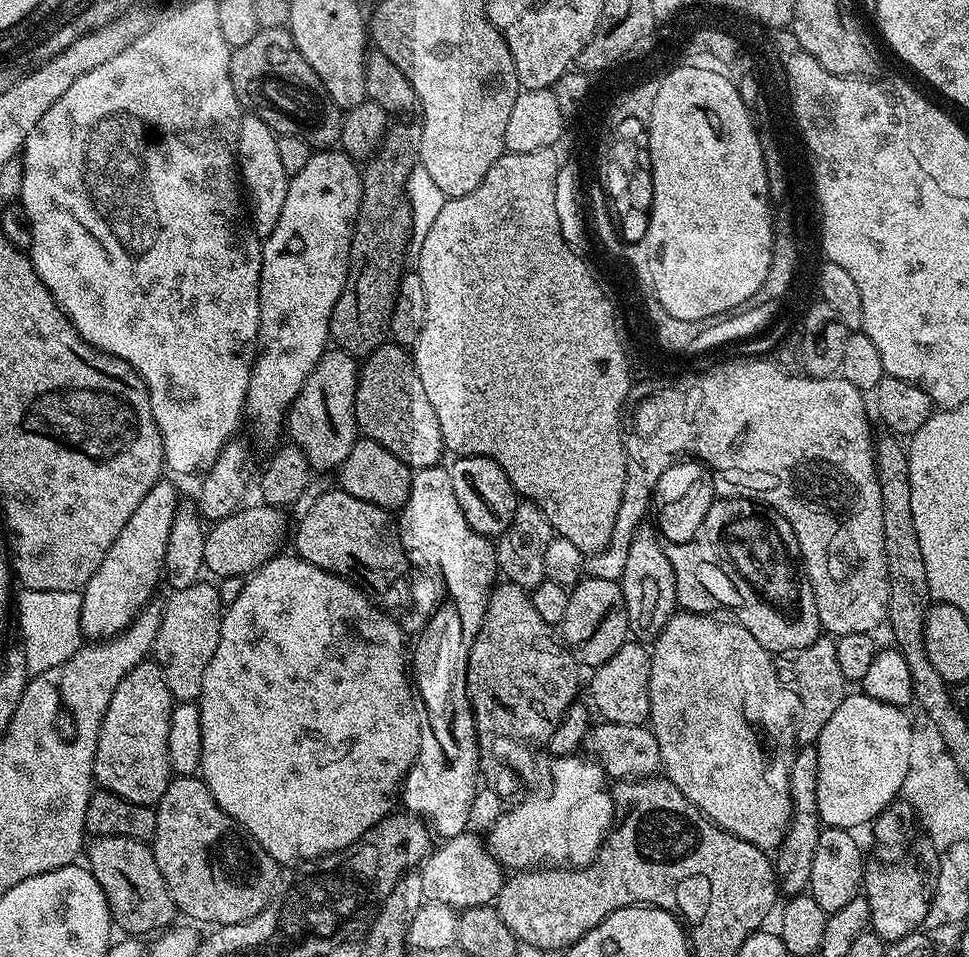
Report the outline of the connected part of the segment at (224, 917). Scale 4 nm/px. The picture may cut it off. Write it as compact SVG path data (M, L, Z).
M193 774L190 776L176 776L168 781L168 789L162 794L162 798L156 801L156 829L150 841L150 847L154 858L158 862L158 870L162 870L162 878L166 882L166 886L172 895L172 901L176 903L177 909L181 913L184 912L189 916L189 921L197 922L201 920L207 926L219 926L222 924L237 924L238 922L246 922L250 918L254 918L254 914L261 912L272 899L272 893L278 887L278 865L276 860L270 854L266 854L266 850L262 847L255 838L243 828L234 818L230 818L218 806L218 802L214 802L214 794L210 794L210 790L204 785L203 779L199 775Z

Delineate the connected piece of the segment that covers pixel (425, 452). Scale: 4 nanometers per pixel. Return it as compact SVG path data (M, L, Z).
M385 342L375 349L371 355L365 357L361 363L357 373L356 390L355 390L355 420L359 433L368 440L378 442L380 446L388 450L390 454L394 454L399 461L406 465L410 470L435 468L441 463L441 456L445 453L444 439L442 438L441 426L438 423L438 416L434 413L434 408L430 404L430 400L423 389L422 380L418 376L418 372L413 365L411 353L401 345L394 342Z

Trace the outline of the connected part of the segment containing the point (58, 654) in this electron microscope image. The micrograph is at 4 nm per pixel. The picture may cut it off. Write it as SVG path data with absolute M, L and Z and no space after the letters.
M24 588L21 596L14 600L14 620L20 623L20 641L18 647L24 654L24 665L29 677L42 674L42 670L50 670L54 666L62 666L66 658L70 658L82 647L80 631L80 615L82 614L82 598L80 592L70 590L30 590Z

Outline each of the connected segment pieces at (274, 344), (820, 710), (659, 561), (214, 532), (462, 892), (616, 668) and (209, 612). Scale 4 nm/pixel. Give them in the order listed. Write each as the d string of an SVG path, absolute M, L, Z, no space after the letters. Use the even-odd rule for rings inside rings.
M316 150L313 151L310 162L306 162L306 166L302 166L302 170L298 170L298 174L291 177L286 190L286 202L282 202L282 215L278 217L278 226L274 226L274 230L266 237L262 244L262 270L260 271L260 333L257 334L255 343L260 344L260 353L255 353L254 359L251 361L250 382L248 383L248 393L244 399L243 415L252 423L252 432L260 440L276 440L286 428L286 417L288 415L288 407L294 402L294 398L298 398L298 390L302 390L302 386L306 382L306 378L310 378L310 374L314 370L314 366L318 366L318 362L324 356L326 349L330 344L328 327L330 326L330 318L334 306L338 302L338 294L342 294L342 286L346 286L346 278L348 277L348 259L350 258L350 242L352 241L352 228L356 225L356 215L358 214L358 206L362 198L363 182L361 180L361 169L358 167L357 161L353 160L343 150Z
M822 634L810 646L801 652L795 653L792 664L794 687L800 699L800 710L796 713L794 733L796 732L797 745L812 746L822 734L822 726L830 722L834 710L842 706L846 695L846 681L842 670L838 667L838 650L836 640L831 635Z
M641 524L634 534L630 551L626 554L626 570L622 570L622 578L618 582L626 598L628 631L640 642L656 641L658 634L662 634L666 622L670 622L678 608L674 570L670 566L670 558L666 558L664 544L657 529L650 524Z
M255 503L249 508L244 506L232 512L225 520L215 521L207 529L204 538L203 567L208 572L210 570L216 576L244 578L261 568L267 560L281 551L280 543L284 540L284 531L288 528L289 517L281 509L273 508L270 504Z
M472 830L437 843L419 865L418 875L422 878L425 901L457 910L491 905L506 879L505 869L496 861L487 843L481 837L479 840Z
M629 642L621 646L618 654L602 662L591 673L592 681L587 681L586 692L592 695L590 704L599 719L609 724L644 724L650 710L650 662L649 649L640 642Z
M197 582L186 589L173 591L170 596L162 604L162 622L158 626L154 645L154 663L162 670L162 678L173 701L196 702L202 690L202 674L206 674L206 666L210 658L214 658L220 637L220 592L212 584Z

